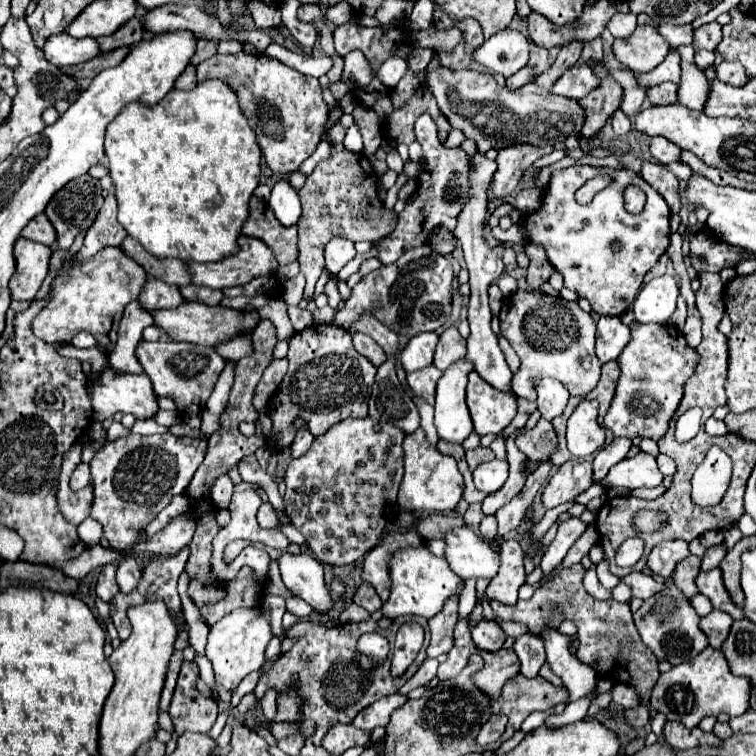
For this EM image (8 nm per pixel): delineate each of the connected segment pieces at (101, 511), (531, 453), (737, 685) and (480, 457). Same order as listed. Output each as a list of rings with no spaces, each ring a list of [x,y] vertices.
[[[100,421],[91,423],[87,436],[102,441],[102,449],[92,457],[92,487],[94,501],[90,517],[102,523],[104,537],[116,551],[132,549],[146,529],[146,525],[158,515],[166,503],[178,493],[184,493],[194,471],[204,461],[208,441],[196,437],[176,437],[172,433],[162,435],[130,435],[116,441],[106,441],[106,431]]]
[[[540,419],[532,431],[516,439],[516,447],[532,461],[548,461],[558,451],[558,433],[550,421]]]
[[[706,647],[696,659],[692,661],[686,661],[686,663],[680,663],[676,667],[672,667],[668,673],[662,673],[660,679],[656,681],[652,693],[650,693],[650,705],[664,713],[668,717],[668,721],[682,721],[686,727],[696,727],[698,721],[706,715],[720,715],[720,713],[726,713],[730,717],[736,717],[736,715],[742,715],[750,709],[750,679],[746,677],[736,677],[732,671],[730,671],[730,665],[726,661],[726,657],[722,655],[722,651],[716,651],[712,647]]]
[[[476,447],[466,451],[466,461],[470,465],[470,469],[474,469],[476,465],[484,463],[484,461],[492,461],[494,459],[494,451],[490,447]]]

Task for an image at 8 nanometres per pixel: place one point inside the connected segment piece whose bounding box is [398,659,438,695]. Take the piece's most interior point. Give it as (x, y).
(426, 672)

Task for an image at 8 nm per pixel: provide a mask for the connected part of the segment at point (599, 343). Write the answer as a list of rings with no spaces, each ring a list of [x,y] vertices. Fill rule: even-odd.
[[[600,317],[596,333],[596,355],[602,363],[618,359],[626,343],[630,341],[630,327],[620,317]]]

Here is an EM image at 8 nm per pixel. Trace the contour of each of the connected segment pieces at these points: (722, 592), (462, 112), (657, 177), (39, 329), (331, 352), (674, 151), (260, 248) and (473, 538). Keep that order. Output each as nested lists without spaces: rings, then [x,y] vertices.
[[[716,567],[714,571],[698,575],[698,589],[700,589],[702,595],[710,597],[710,601],[714,603],[716,609],[726,611],[734,619],[742,619],[744,617],[744,611],[732,601],[730,593],[726,591],[726,587],[722,583],[722,571],[720,571],[720,567]]]
[[[446,67],[428,71],[426,83],[450,125],[462,129],[468,139],[474,139],[478,151],[482,153],[490,147],[502,149],[514,143],[530,143],[538,147],[554,145],[570,135],[578,137],[586,121],[586,111],[576,99],[558,97],[534,83],[510,91],[500,87],[492,75],[476,71],[450,71]]]
[[[648,161],[642,165],[640,175],[642,175],[644,181],[648,181],[666,199],[670,211],[678,213],[678,209],[680,209],[680,193],[678,193],[678,179],[674,175],[670,171],[666,171],[666,169],[658,167],[658,165],[648,163]]]
[[[104,247],[102,251],[98,251],[98,255],[94,255],[94,259],[82,263],[82,267],[74,267],[70,275],[58,275],[54,279],[50,287],[50,293],[54,295],[52,301],[32,321],[34,335],[46,343],[68,343],[78,331],[90,331],[96,337],[96,345],[106,347],[106,351],[110,353],[116,345],[124,307],[130,301],[138,299],[146,277],[146,271],[120,247]]]
[[[310,325],[292,337],[288,361],[288,373],[268,405],[274,419],[272,435],[282,433],[280,449],[290,445],[294,439],[292,421],[296,415],[306,419],[316,437],[342,419],[368,415],[368,391],[374,383],[376,367],[354,349],[348,331],[334,325]]]
[[[654,137],[652,143],[650,143],[650,153],[652,157],[656,157],[660,163],[674,163],[680,159],[682,155],[682,149],[674,143],[670,143],[668,139],[662,139],[662,137]]]
[[[240,235],[238,243],[242,247],[242,251],[238,251],[238,255],[230,255],[216,263],[188,263],[188,269],[194,275],[194,285],[204,285],[204,287],[212,287],[212,289],[228,289],[228,287],[236,287],[236,285],[246,285],[252,279],[262,277],[262,275],[274,275],[278,271],[276,255],[264,241],[260,241],[256,237]]]
[[[470,527],[452,529],[446,535],[446,561],[462,579],[492,579],[500,569],[500,553]]]

